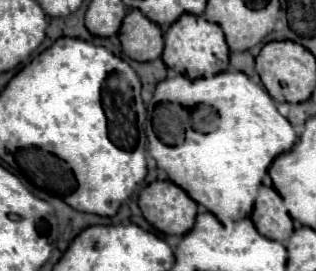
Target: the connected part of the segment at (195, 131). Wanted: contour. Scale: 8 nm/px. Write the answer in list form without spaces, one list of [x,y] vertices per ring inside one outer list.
[[[223,71],[221,75],[195,81],[189,81],[185,75],[165,79],[157,85],[151,107],[155,113],[153,134],[148,135],[147,141],[151,157],[175,185],[187,191],[193,201],[205,205],[223,223],[239,221],[251,213],[255,193],[271,161],[291,151],[297,139],[291,123],[277,111],[271,95],[241,71]]]

